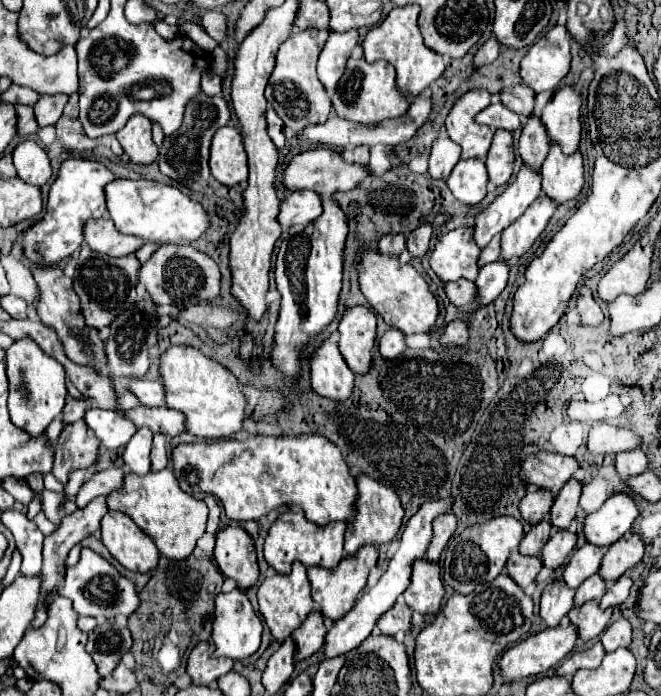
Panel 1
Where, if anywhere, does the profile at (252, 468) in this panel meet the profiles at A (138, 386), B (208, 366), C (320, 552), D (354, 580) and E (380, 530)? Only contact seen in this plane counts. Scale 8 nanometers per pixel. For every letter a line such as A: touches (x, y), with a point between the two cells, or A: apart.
A: apart
B: touches (219, 439)
C: touches (316, 523)
D: apart
E: touches (355, 501)

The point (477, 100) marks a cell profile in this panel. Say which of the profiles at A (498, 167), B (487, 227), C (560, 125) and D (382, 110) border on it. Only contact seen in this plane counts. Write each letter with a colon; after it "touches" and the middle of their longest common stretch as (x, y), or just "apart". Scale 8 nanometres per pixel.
A: touches (490, 145)
B: apart
C: apart
D: apart

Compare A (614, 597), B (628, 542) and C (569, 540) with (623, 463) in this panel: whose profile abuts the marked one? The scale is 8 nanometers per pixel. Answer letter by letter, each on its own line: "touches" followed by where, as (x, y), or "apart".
A: apart
B: apart
C: apart

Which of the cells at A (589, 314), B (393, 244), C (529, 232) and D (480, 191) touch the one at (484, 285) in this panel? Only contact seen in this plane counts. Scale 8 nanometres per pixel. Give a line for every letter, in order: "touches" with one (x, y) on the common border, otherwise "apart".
A: apart
B: apart
C: touches (505, 259)
D: apart

